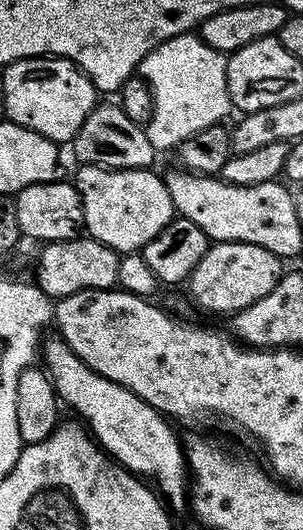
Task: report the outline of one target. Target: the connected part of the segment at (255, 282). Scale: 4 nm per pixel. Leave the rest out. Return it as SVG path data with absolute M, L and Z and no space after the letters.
M230 240L210 243L207 254L199 258L199 266L195 266L187 281L189 296L195 303L213 312L238 312L275 290L283 275L281 264L282 257L263 246Z

